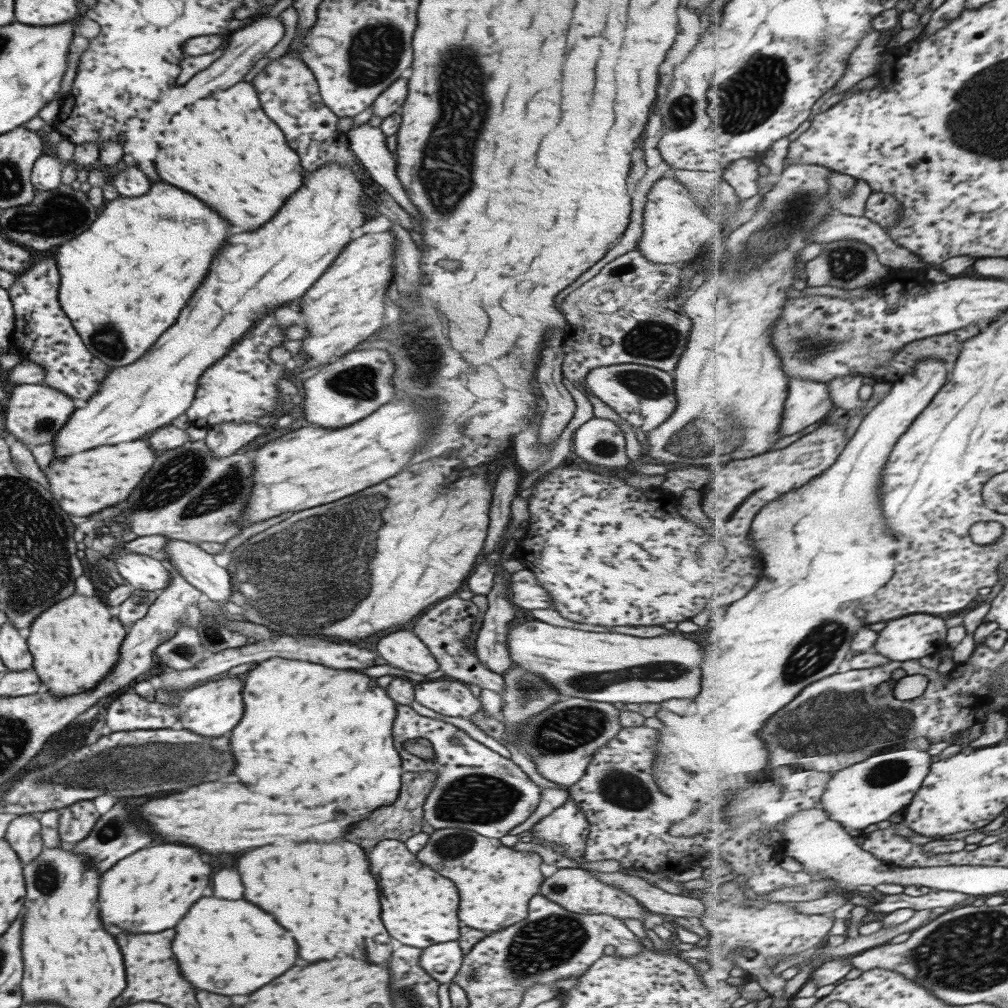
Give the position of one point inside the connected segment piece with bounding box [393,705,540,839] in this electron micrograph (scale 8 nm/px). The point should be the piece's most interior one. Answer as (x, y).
(476, 789)

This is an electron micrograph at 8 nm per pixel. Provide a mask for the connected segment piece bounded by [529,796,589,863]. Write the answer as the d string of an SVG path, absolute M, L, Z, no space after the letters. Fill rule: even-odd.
M568 796L561 806L538 820L529 831L537 838L558 842L566 850L563 856L580 863L587 861L583 851L589 829L587 819L572 802Z

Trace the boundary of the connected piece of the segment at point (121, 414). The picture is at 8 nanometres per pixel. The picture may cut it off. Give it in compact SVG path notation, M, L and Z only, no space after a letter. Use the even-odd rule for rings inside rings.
M327 163L313 169L310 174L303 175L299 190L295 190L283 202L273 220L251 232L229 236L227 244L223 244L219 250L219 256L215 256L211 262L211 272L205 276L205 282L195 290L195 296L191 296L187 308L179 312L177 322L163 336L159 336L159 340L155 340L155 344L149 348L151 354L145 352L131 364L110 369L93 396L76 405L63 428L50 442L53 456L71 456L95 446L113 446L139 440L143 434L170 425L173 418L184 414L193 401L199 375L219 360L231 344L235 344L235 338L239 338L253 324L253 320L283 303L303 296L337 258L351 240L351 230L366 222L366 209L363 207L365 202L361 200L363 184L355 171L343 163Z

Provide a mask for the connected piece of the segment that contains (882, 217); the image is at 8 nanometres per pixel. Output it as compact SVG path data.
M872 191L866 204L865 217L879 223L884 229L899 224L904 217L903 205L891 195L881 191Z

